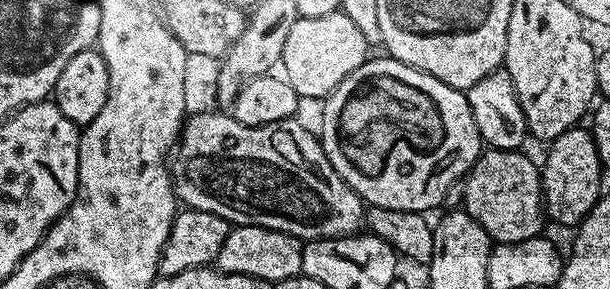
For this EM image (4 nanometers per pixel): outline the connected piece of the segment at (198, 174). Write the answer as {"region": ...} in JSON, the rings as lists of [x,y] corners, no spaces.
{"region":[[[195,113],[184,122],[181,148],[191,158],[191,171],[195,176],[178,184],[177,195],[188,208],[213,213],[237,227],[257,225],[289,233],[301,241],[312,239],[338,239],[341,235],[354,235],[364,222],[365,204],[359,194],[333,169],[323,151],[322,142],[315,139],[294,118],[279,123],[250,127],[238,123],[234,114]]]}

